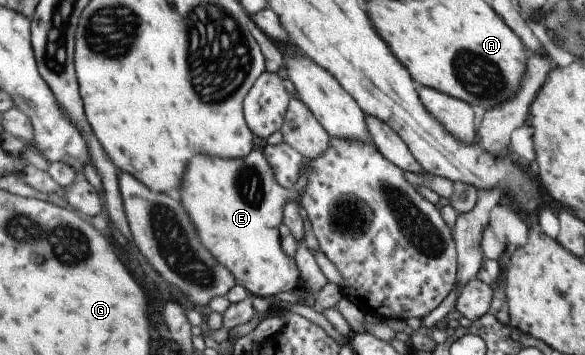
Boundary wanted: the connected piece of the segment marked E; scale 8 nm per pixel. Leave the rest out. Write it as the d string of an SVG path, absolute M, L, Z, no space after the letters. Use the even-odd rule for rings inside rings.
M251 150L245 158L235 158L235 160L221 160L221 158L215 160L215 158L205 158L205 154L203 156L197 154L197 158L189 160L189 168L176 199L187 212L203 248L233 276L235 284L245 288L251 296L267 298L267 296L274 297L279 292L295 290L303 284L299 270L295 267L295 261L293 262L281 250L278 234L279 225L282 223L283 204L287 200L299 202L301 192L303 189L296 192L279 186L265 157L260 151Z

